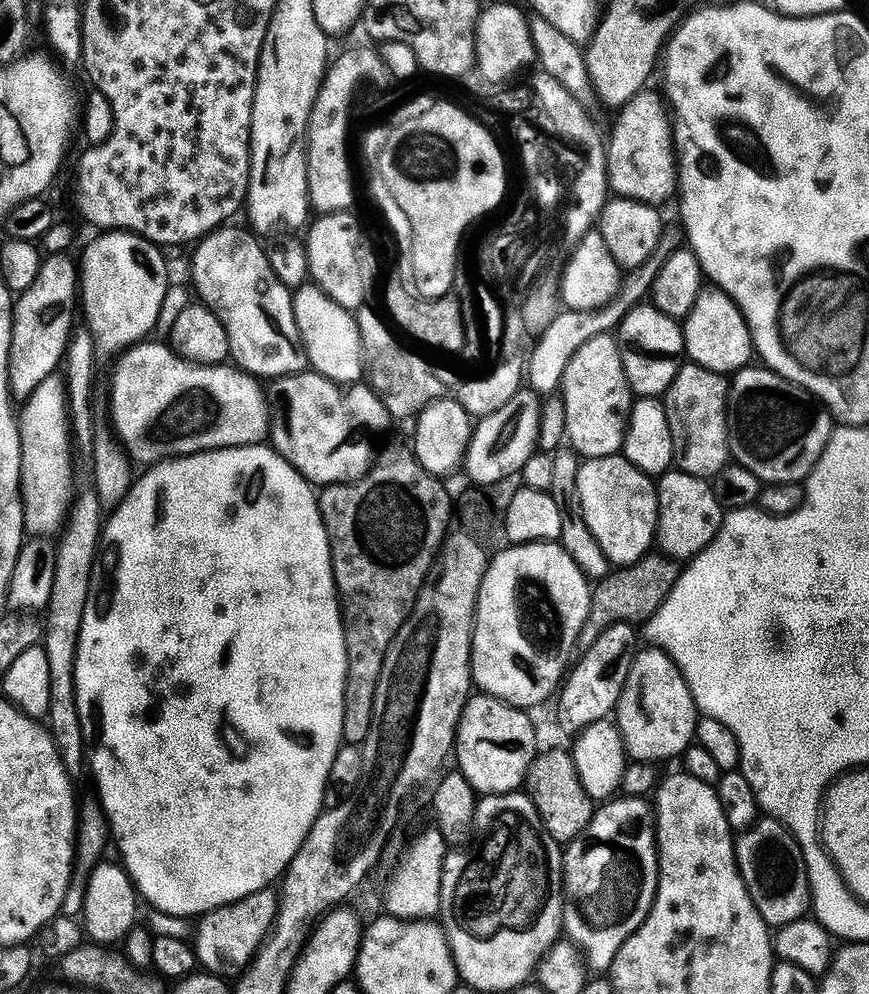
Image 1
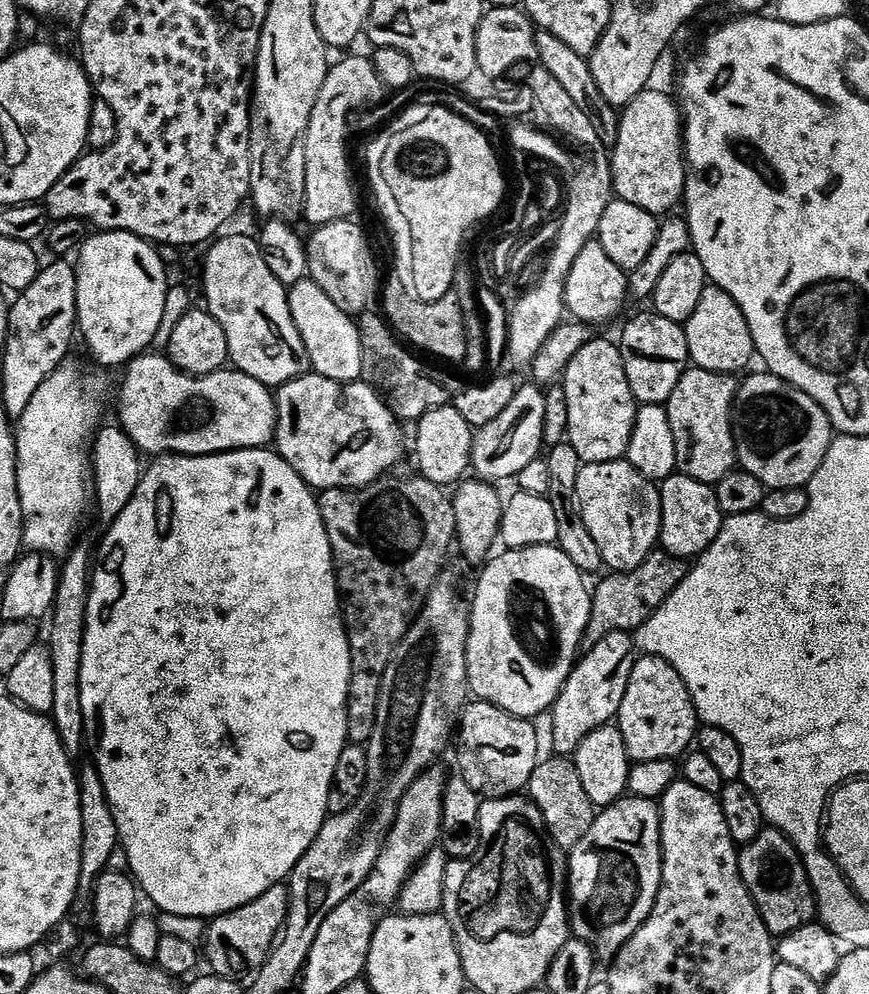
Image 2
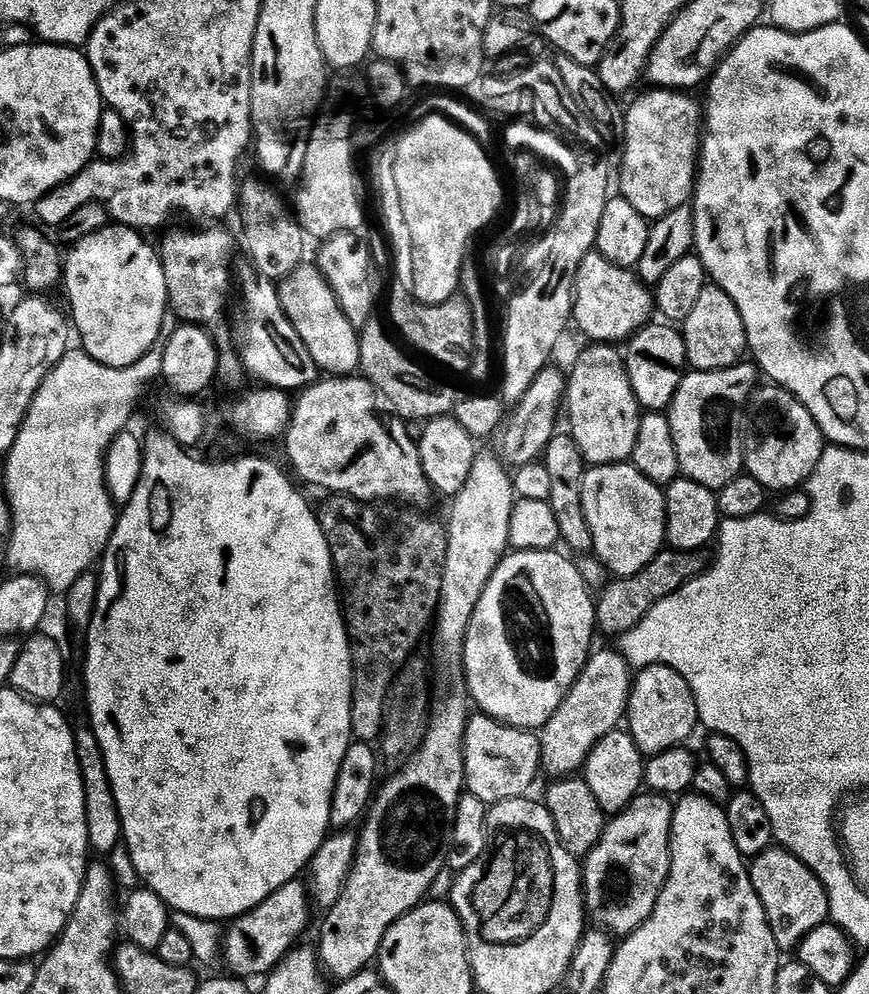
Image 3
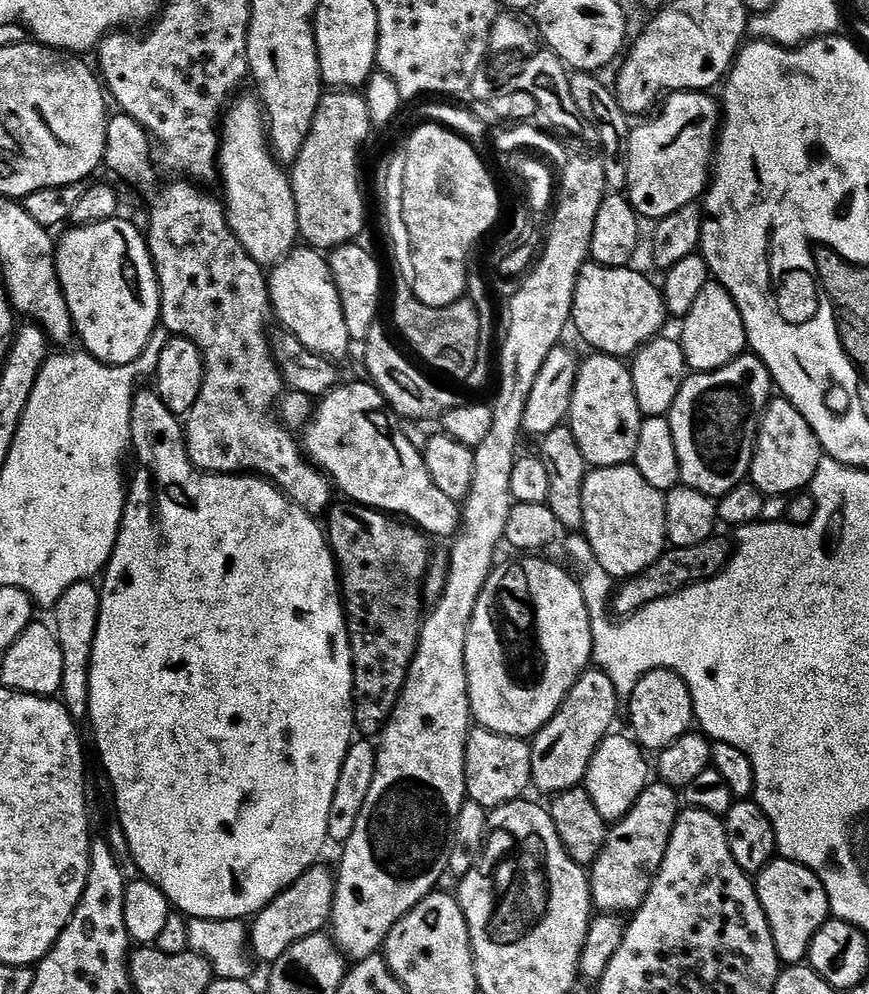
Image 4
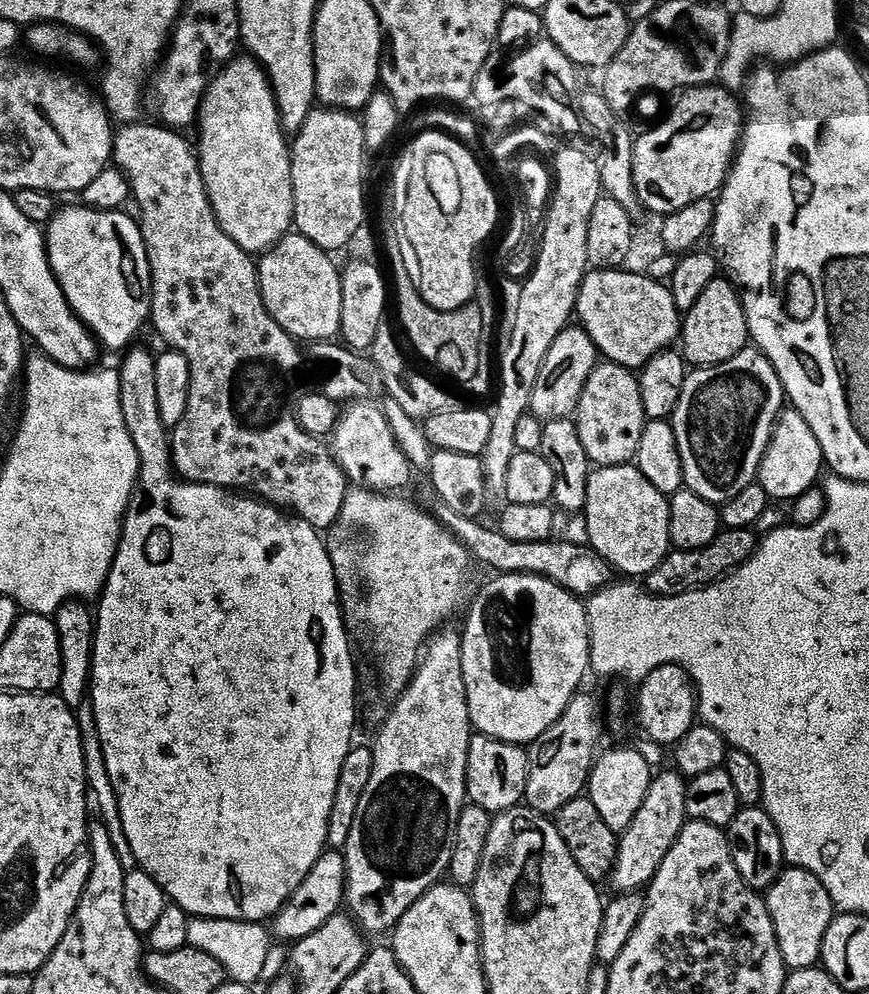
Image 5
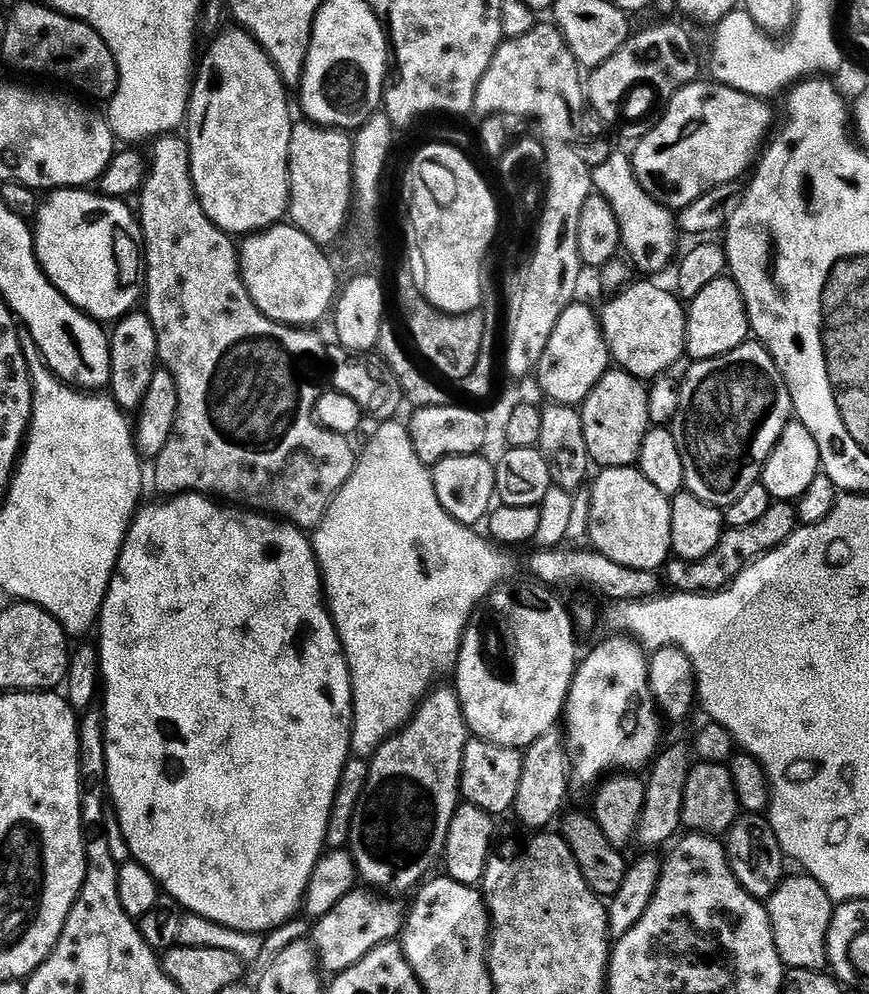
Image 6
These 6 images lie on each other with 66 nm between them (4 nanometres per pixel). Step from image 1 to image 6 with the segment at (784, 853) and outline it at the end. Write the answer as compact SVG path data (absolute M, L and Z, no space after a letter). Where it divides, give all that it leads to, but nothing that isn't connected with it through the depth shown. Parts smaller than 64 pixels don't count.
M789 875L783 879L772 897L766 902L774 946L785 969L814 970L828 968L828 931L834 911L834 902L812 876Z

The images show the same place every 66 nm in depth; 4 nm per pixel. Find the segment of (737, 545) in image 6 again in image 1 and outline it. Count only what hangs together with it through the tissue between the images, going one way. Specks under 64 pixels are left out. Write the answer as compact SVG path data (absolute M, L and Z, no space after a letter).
M649 554L637 564L625 564L609 571L603 580L592 588L590 614L586 614L586 622L582 626L582 634L578 634L575 651L583 654L610 630L615 624L630 624L633 626L647 625L652 619L654 610L661 608L666 602L672 588L676 585L677 569L671 559L660 554Z

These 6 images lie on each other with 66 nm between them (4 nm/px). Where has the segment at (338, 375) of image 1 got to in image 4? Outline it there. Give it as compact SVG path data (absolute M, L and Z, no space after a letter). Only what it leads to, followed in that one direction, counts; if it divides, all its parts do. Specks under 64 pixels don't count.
M311 246L293 248L288 257L271 269L268 276L268 298L275 319L277 316L284 323L281 325L294 333L302 346L319 356L327 356L333 362L340 362L347 354L350 341L346 318L342 314L340 295L323 251Z

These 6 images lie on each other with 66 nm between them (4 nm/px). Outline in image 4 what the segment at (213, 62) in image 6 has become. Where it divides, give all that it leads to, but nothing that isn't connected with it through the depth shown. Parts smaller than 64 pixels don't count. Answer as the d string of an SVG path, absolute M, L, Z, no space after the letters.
M255 95L243 96L222 117L218 157L218 180L224 183L222 203L228 214L228 225L246 254L262 266L275 266L297 247L300 236L298 210L289 173L273 156L268 143L263 107Z

